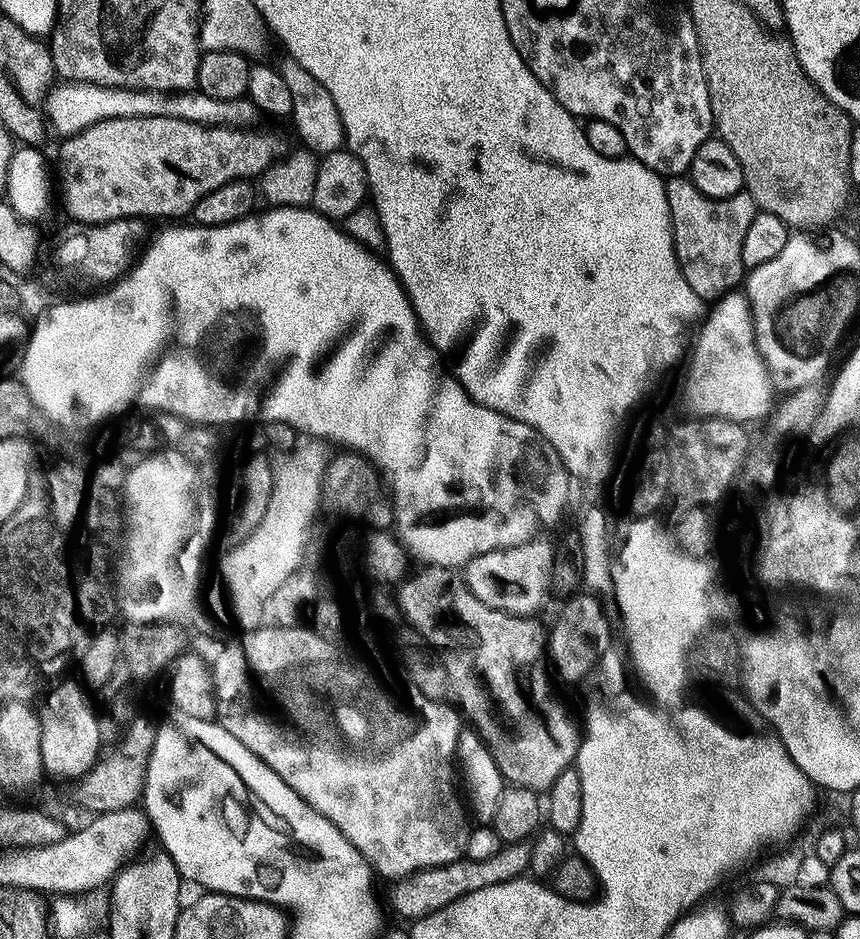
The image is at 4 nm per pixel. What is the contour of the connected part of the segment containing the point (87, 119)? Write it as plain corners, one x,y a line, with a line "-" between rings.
60,82
57,85
57,88
48,97
45,95
43,100
45,99
44,112
48,115
49,120
47,123
50,128
50,123
52,123
53,130
60,135
60,138
67,138
90,127
91,124
97,124
110,118
182,118
186,122
194,122
195,124
225,124
227,128
251,128
259,125
259,120
262,120
258,106
254,106
254,102
244,96
233,100
219,100
218,98
210,98
198,90
155,92
145,88
107,88
97,84
78,84
75,82

